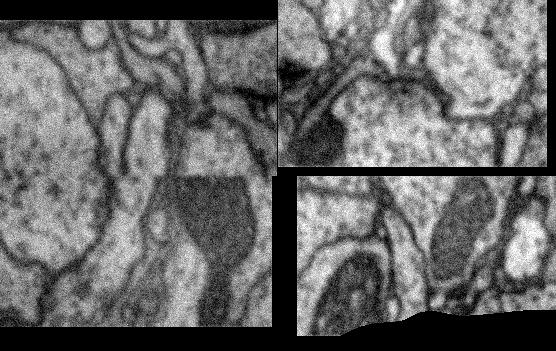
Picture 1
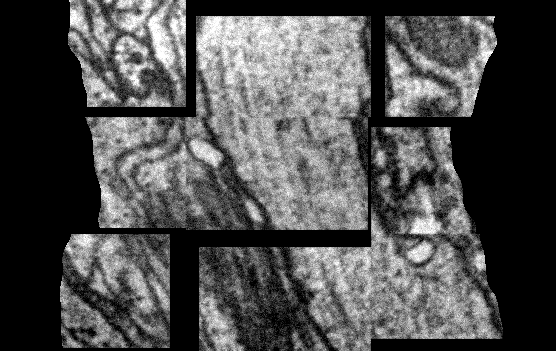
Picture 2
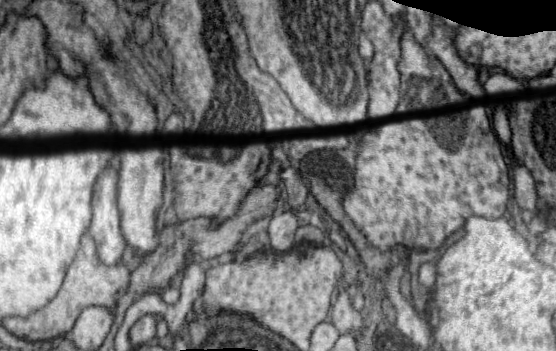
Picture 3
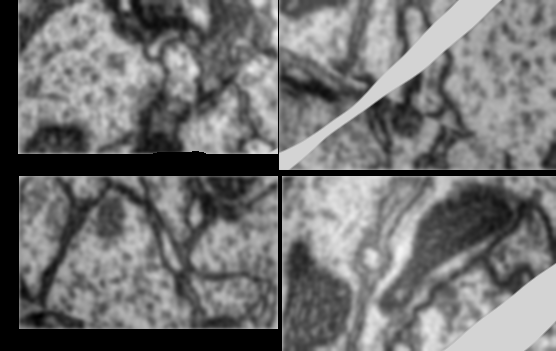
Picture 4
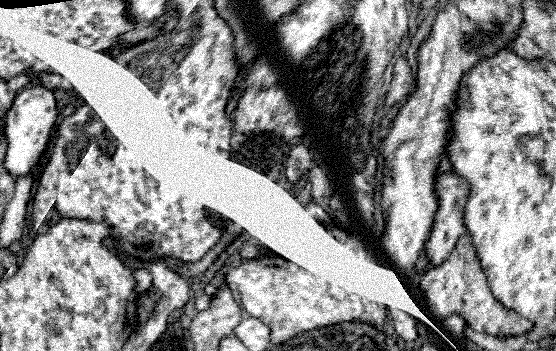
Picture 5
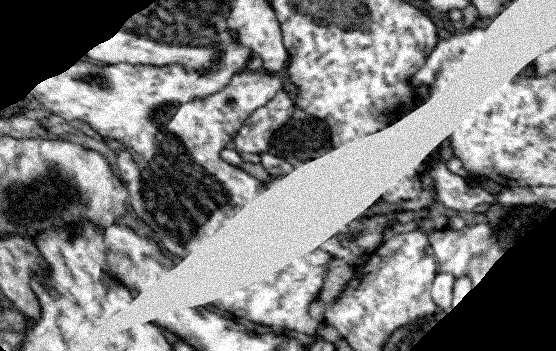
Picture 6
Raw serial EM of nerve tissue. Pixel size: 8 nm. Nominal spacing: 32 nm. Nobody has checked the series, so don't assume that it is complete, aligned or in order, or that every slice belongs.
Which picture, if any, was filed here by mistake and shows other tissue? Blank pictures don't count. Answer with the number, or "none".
2

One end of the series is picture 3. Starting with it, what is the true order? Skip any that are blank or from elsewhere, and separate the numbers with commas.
3, 1, 5, 6, 4

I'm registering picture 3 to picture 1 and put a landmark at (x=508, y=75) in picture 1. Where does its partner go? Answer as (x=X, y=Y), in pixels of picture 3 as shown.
(x=515, y=258)

